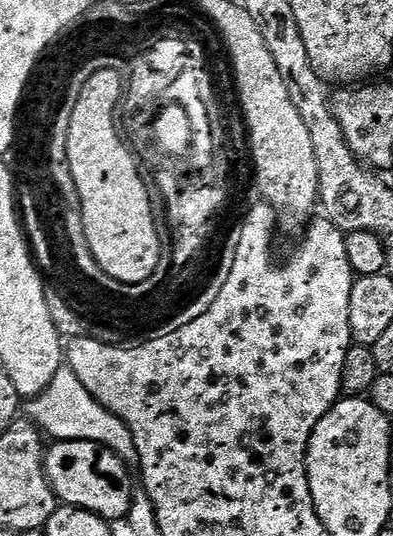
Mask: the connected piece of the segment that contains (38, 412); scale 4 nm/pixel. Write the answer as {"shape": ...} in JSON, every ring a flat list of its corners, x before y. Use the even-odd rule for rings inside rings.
{"shape":[[68,365,61,366,59,373,55,373,55,377,51,379,51,385,42,395,32,400,28,407,29,415,34,419,30,420,50,440,82,439,99,443,102,448,113,451,126,461,136,456,137,446,133,444,133,434,129,431,127,424,119,417,115,417,106,407,99,405,99,401,95,401,95,397,87,393,83,381,75,377,75,373]]}

